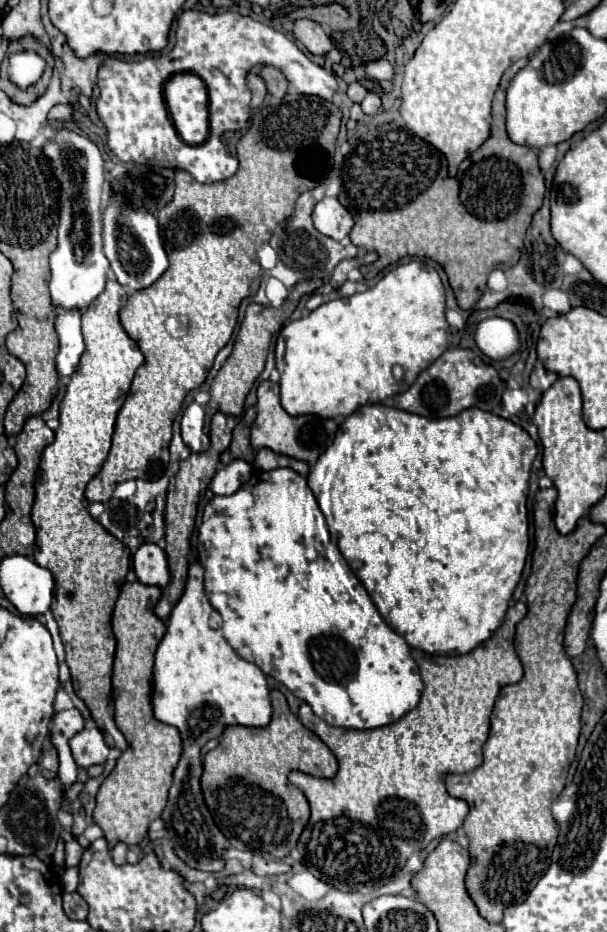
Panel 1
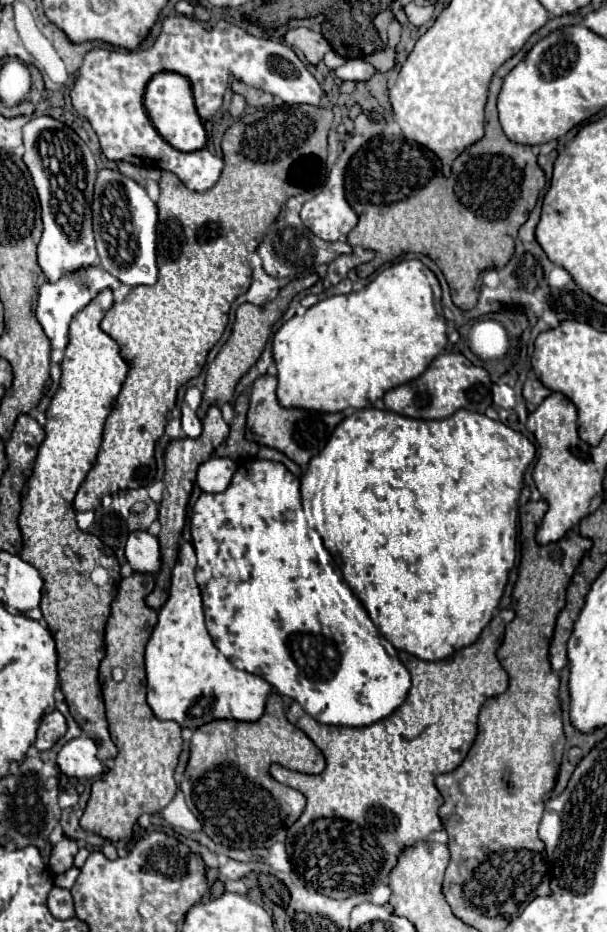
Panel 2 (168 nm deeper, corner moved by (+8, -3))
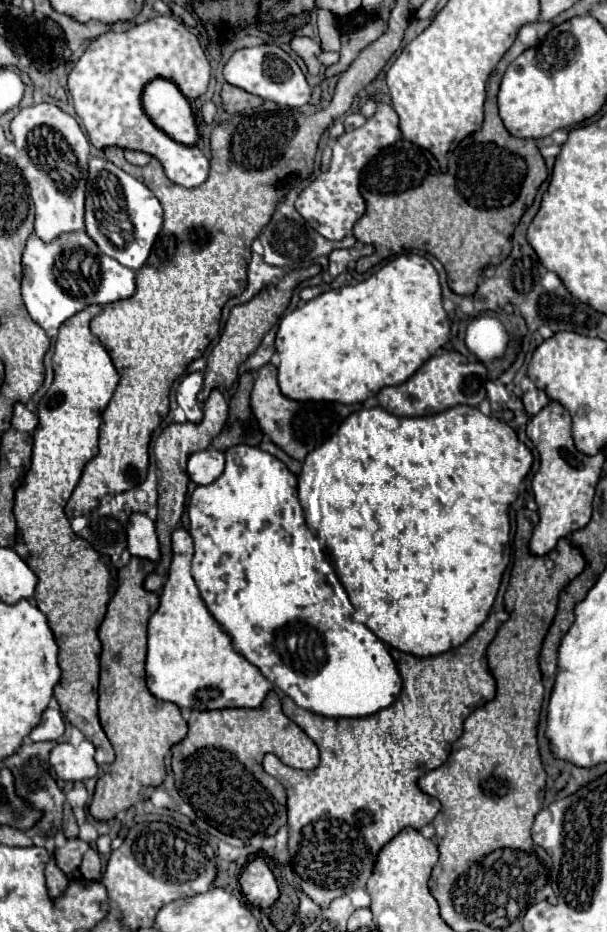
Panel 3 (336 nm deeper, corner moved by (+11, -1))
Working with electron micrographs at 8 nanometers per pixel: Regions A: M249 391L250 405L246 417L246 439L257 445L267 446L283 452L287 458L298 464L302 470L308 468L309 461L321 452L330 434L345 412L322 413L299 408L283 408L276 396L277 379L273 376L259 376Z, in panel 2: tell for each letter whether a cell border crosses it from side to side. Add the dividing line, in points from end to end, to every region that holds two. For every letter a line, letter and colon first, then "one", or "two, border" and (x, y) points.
A: one

